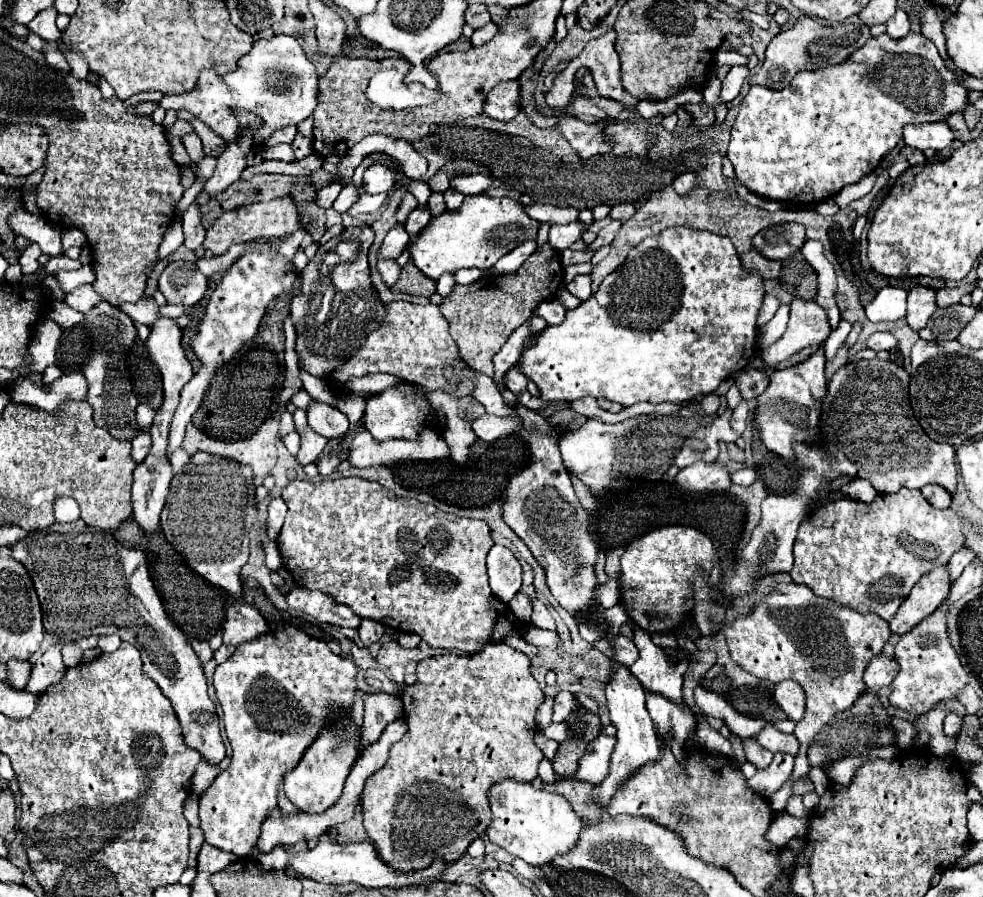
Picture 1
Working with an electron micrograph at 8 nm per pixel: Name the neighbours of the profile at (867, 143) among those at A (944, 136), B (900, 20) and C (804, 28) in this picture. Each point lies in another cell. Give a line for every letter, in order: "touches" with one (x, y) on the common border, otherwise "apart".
A: touches (920, 122)
B: touches (897, 38)
C: touches (811, 69)

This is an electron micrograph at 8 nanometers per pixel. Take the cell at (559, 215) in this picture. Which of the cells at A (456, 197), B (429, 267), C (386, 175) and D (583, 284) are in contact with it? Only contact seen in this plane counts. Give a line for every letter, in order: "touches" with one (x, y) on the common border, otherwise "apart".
A: apart
B: touches (530, 216)
C: apart
D: apart

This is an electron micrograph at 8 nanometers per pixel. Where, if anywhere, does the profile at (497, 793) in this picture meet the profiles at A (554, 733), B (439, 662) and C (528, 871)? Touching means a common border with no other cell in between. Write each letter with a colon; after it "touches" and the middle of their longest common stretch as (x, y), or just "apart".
A: apart
B: touches (488, 797)
C: touches (529, 863)

